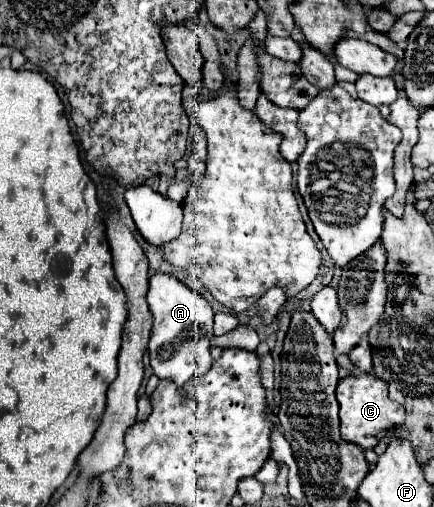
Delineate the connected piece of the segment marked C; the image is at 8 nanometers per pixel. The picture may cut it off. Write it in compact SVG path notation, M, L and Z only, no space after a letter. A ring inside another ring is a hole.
M352 373L344 377L336 387L336 399L340 403L340 431L344 441L352 441L362 449L374 447L376 437L388 427L404 423L404 405L388 397L388 385L384 379L378 379L372 373Z

